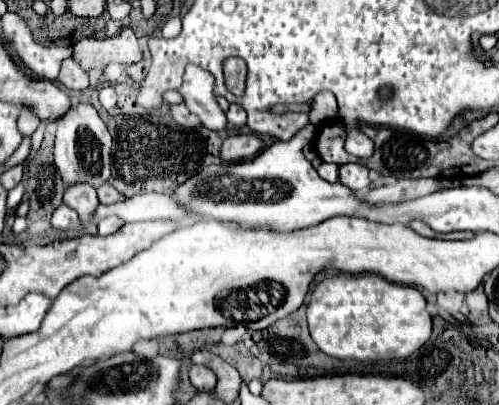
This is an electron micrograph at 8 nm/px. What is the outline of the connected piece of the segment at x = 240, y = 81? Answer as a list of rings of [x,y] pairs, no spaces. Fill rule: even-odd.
[[[231,57],[225,61],[225,85],[227,89],[241,97],[245,93],[245,81],[247,81],[247,65],[243,59]]]

